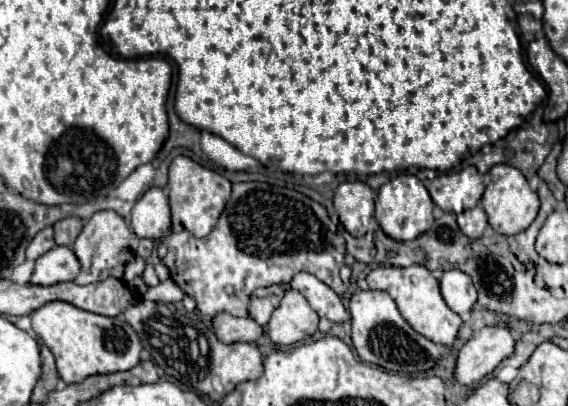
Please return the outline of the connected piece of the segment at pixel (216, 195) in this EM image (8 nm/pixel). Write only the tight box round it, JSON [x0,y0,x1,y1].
[168,156,232,238]

